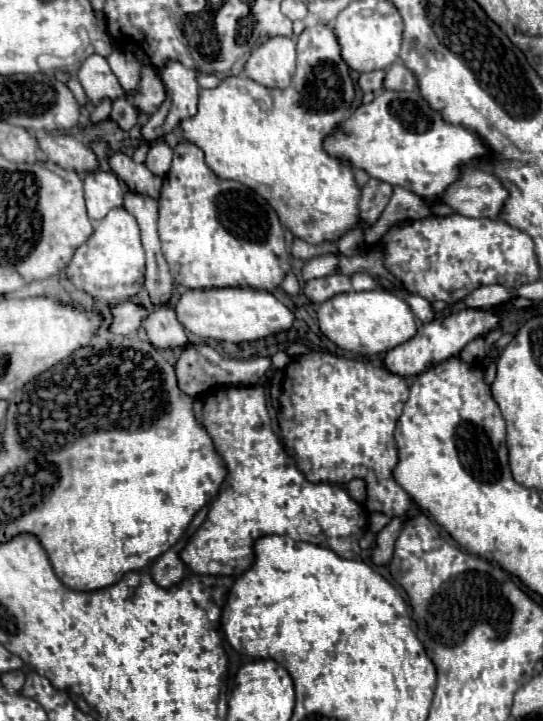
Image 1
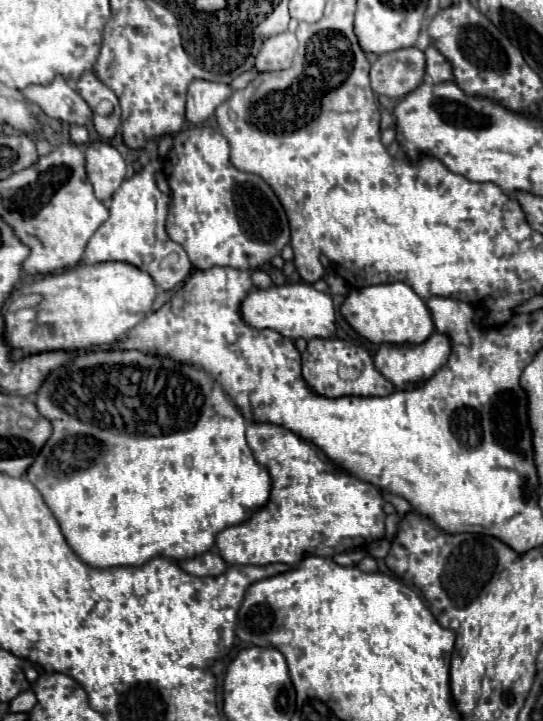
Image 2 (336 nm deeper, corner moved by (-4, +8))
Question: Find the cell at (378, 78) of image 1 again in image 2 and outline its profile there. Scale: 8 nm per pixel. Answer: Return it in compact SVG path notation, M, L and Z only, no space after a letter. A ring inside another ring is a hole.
M408 47L380 55L372 63L370 81L374 93L386 95L390 99L402 99L422 83L424 73L426 73L424 51Z

